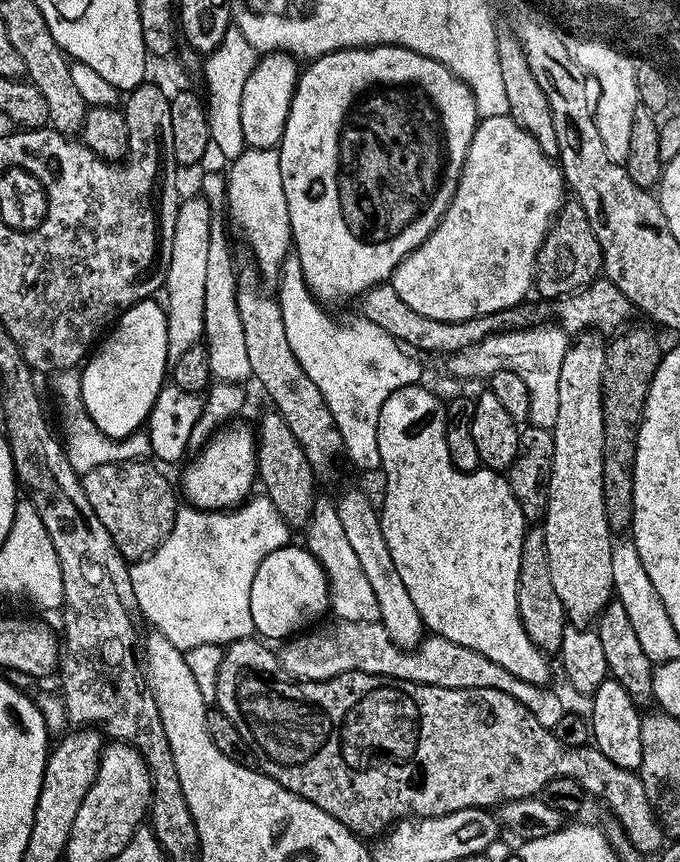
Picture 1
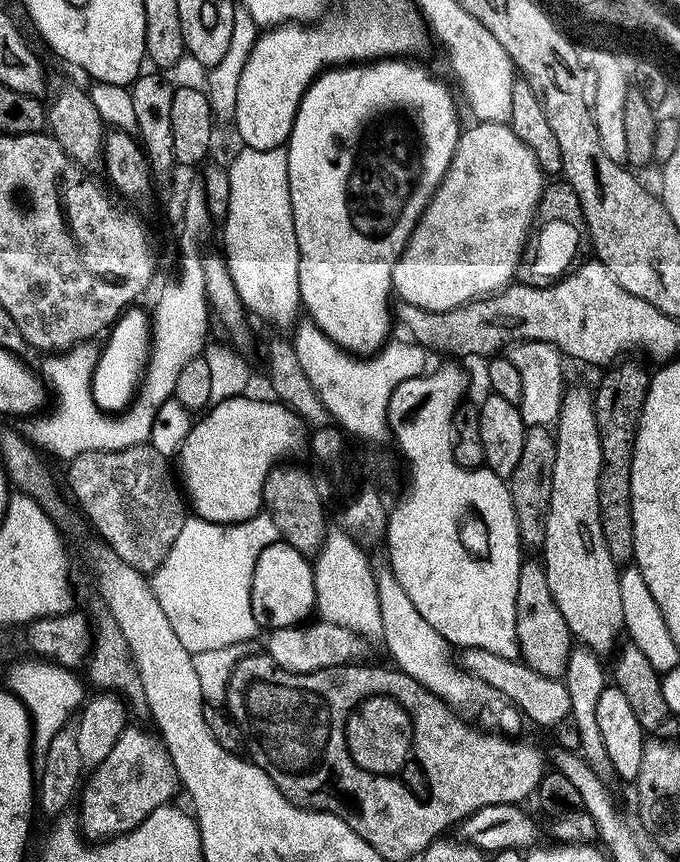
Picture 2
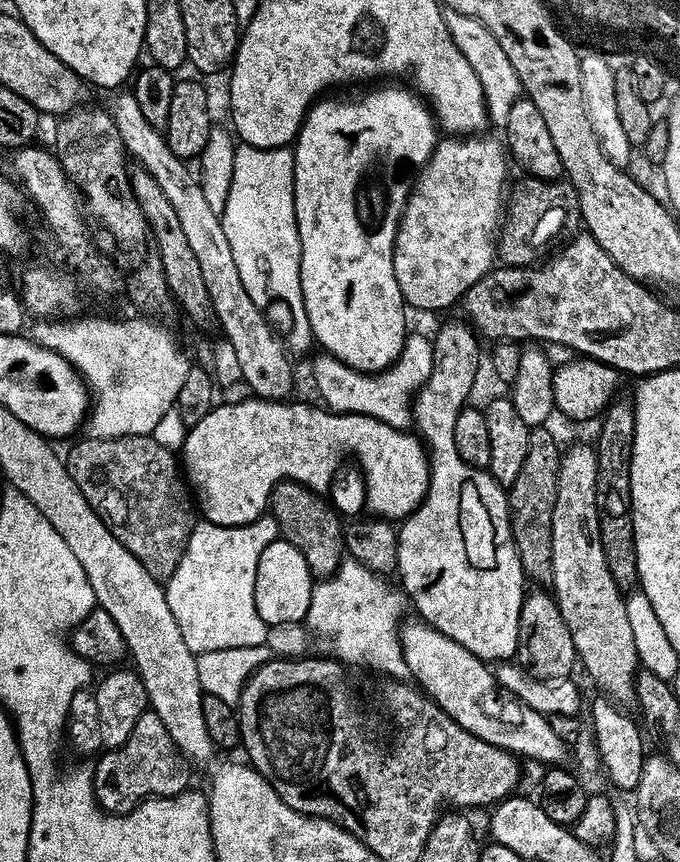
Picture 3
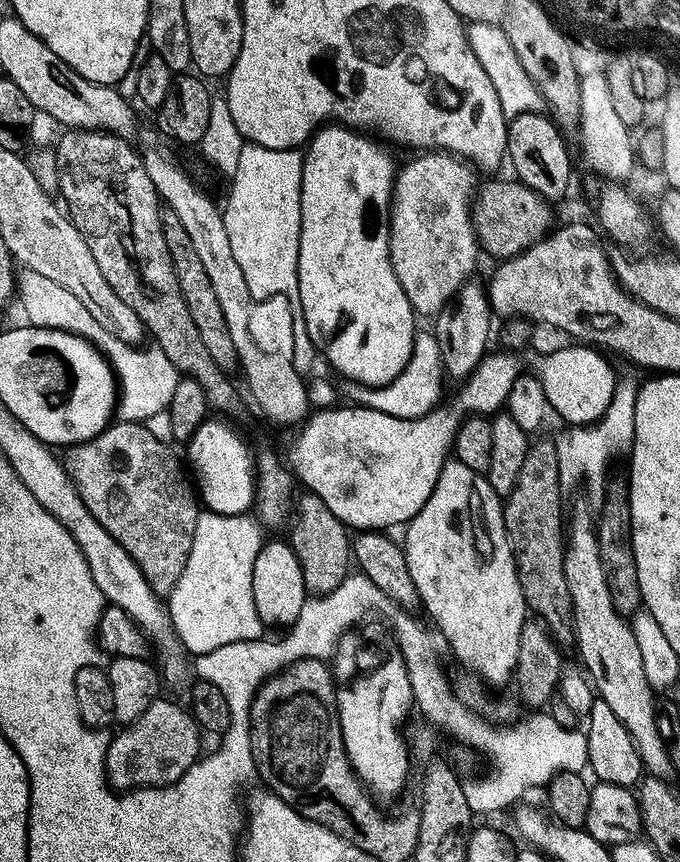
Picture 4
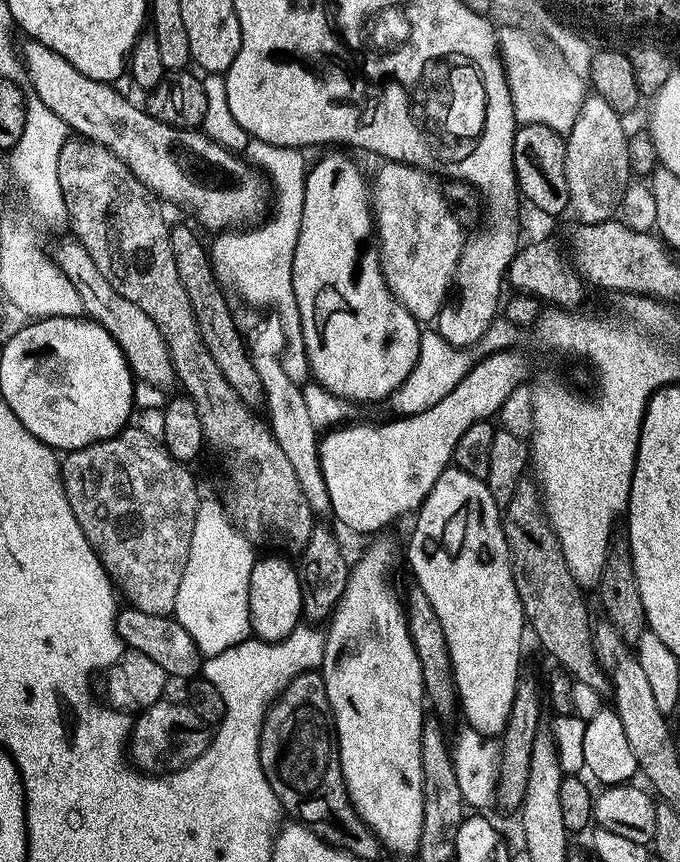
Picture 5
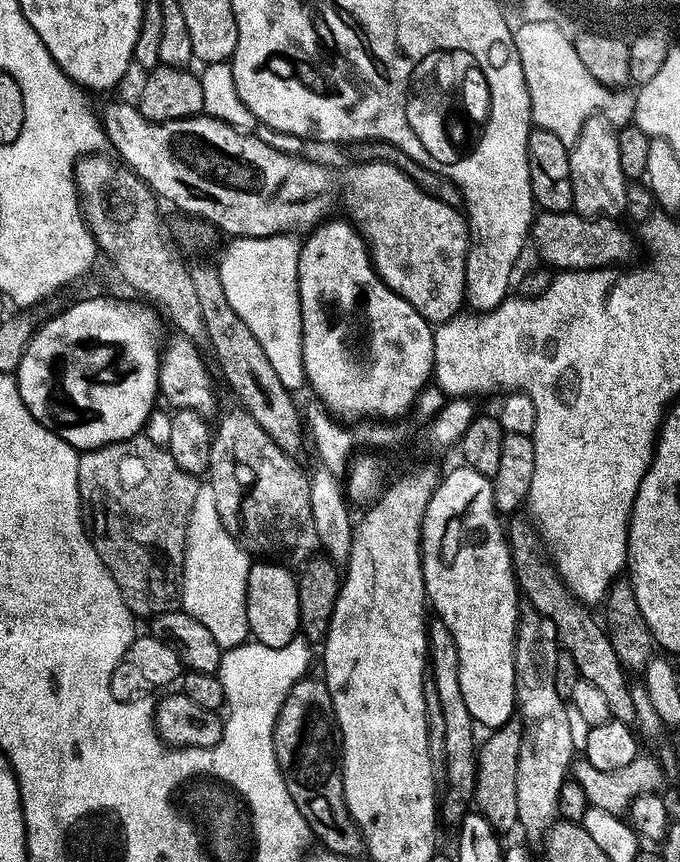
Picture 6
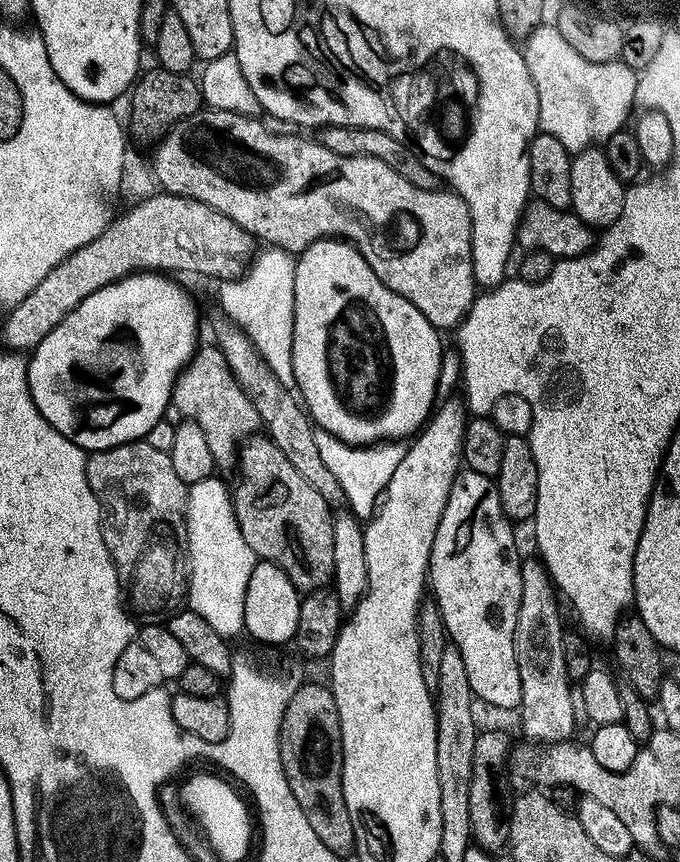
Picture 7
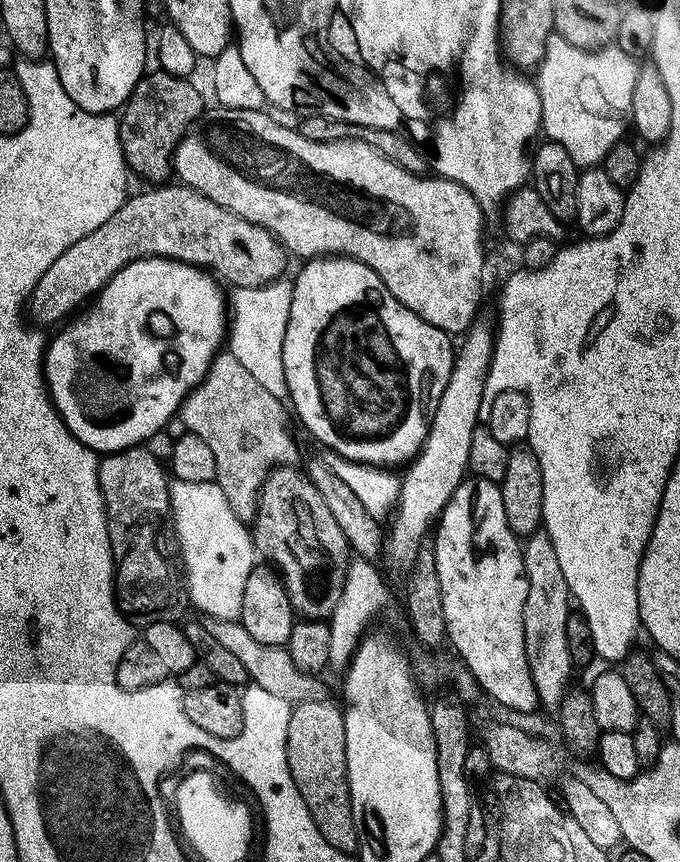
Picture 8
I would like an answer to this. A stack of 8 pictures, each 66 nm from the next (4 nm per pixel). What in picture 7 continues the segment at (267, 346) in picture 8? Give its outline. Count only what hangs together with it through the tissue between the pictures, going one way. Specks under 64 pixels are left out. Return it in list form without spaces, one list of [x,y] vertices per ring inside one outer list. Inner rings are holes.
[[[265,247],[249,263],[239,280],[230,280],[219,285],[220,304],[223,315],[235,320],[258,350],[258,354],[270,368],[270,374],[278,378],[282,386],[295,389],[294,378],[294,270],[293,253],[282,248]]]

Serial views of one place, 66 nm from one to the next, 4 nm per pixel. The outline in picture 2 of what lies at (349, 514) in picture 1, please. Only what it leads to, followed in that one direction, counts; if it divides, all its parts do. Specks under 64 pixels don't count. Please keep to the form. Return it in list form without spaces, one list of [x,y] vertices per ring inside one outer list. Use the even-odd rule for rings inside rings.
[[[378,562],[372,564],[372,575],[376,578],[378,590],[378,602],[382,614],[382,643],[388,647],[392,655],[391,663],[401,672],[405,672],[410,678],[417,680],[422,686],[426,686],[439,700],[445,700],[452,705],[457,712],[467,714],[475,718],[485,729],[497,734],[516,734],[526,717],[520,708],[502,690],[494,690],[486,682],[482,682],[475,674],[465,670],[452,661],[450,645],[448,641],[418,614],[418,606],[410,602],[410,594],[402,590],[400,579],[392,573],[387,563]],[[396,663],[396,664],[395,664]],[[469,712],[469,713],[468,713]],[[472,715],[472,716],[471,716]],[[480,720],[481,721],[480,721]]]

